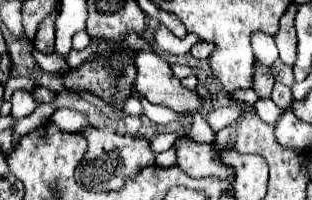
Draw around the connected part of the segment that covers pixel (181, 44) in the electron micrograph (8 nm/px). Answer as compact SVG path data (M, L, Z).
M168 31L168 41L156 41L164 51L172 53L172 55L186 55L190 51L190 47L198 41L196 35L188 33L186 39L178 39L172 31Z

